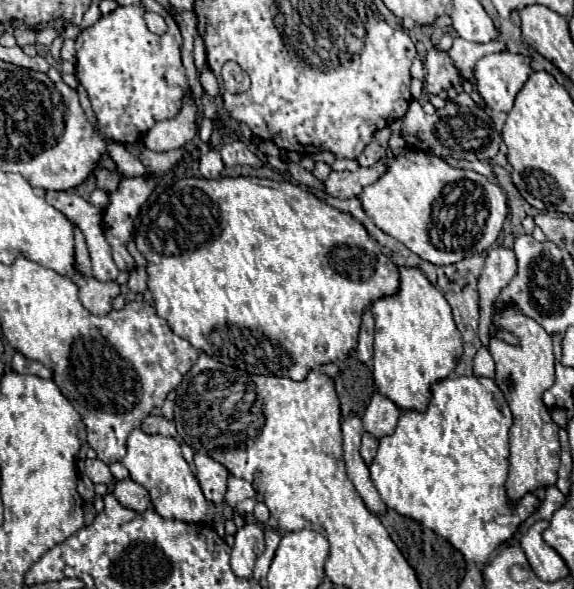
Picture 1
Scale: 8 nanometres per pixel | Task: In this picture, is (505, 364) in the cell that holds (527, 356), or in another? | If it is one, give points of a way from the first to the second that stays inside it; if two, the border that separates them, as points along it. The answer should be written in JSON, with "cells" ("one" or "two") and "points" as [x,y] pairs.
{"cells":"one","points":[[510,365]]}

